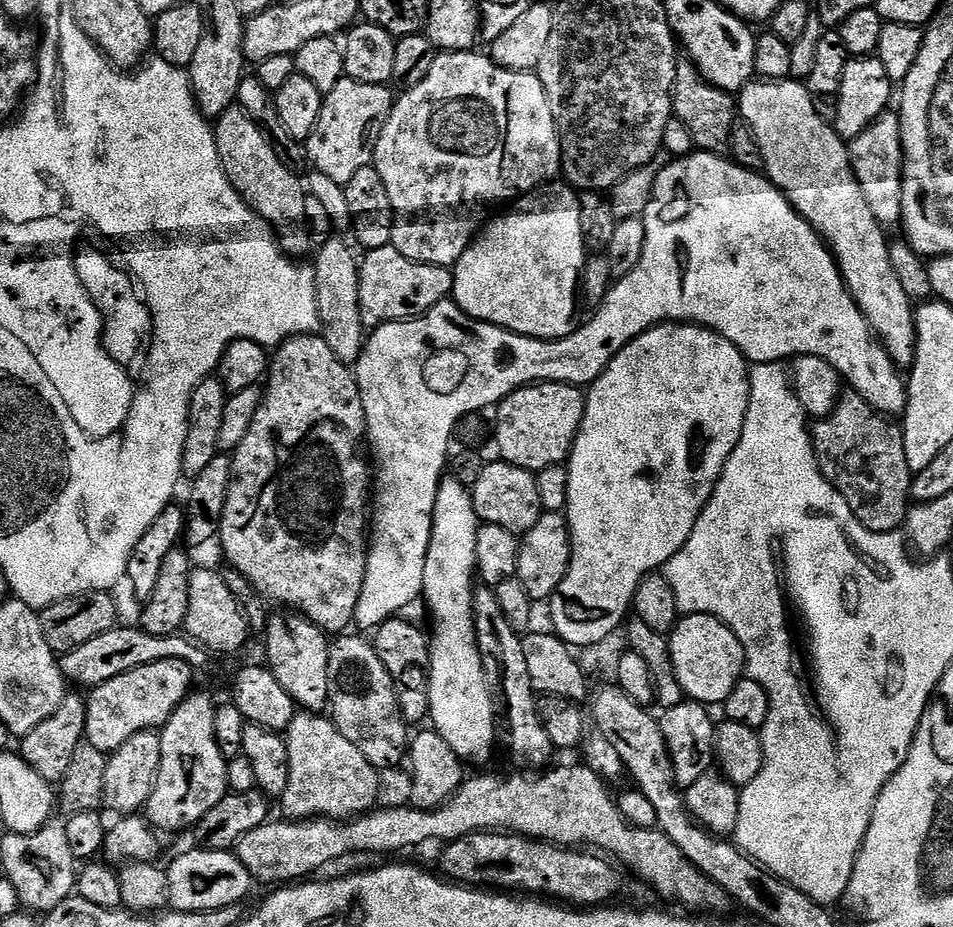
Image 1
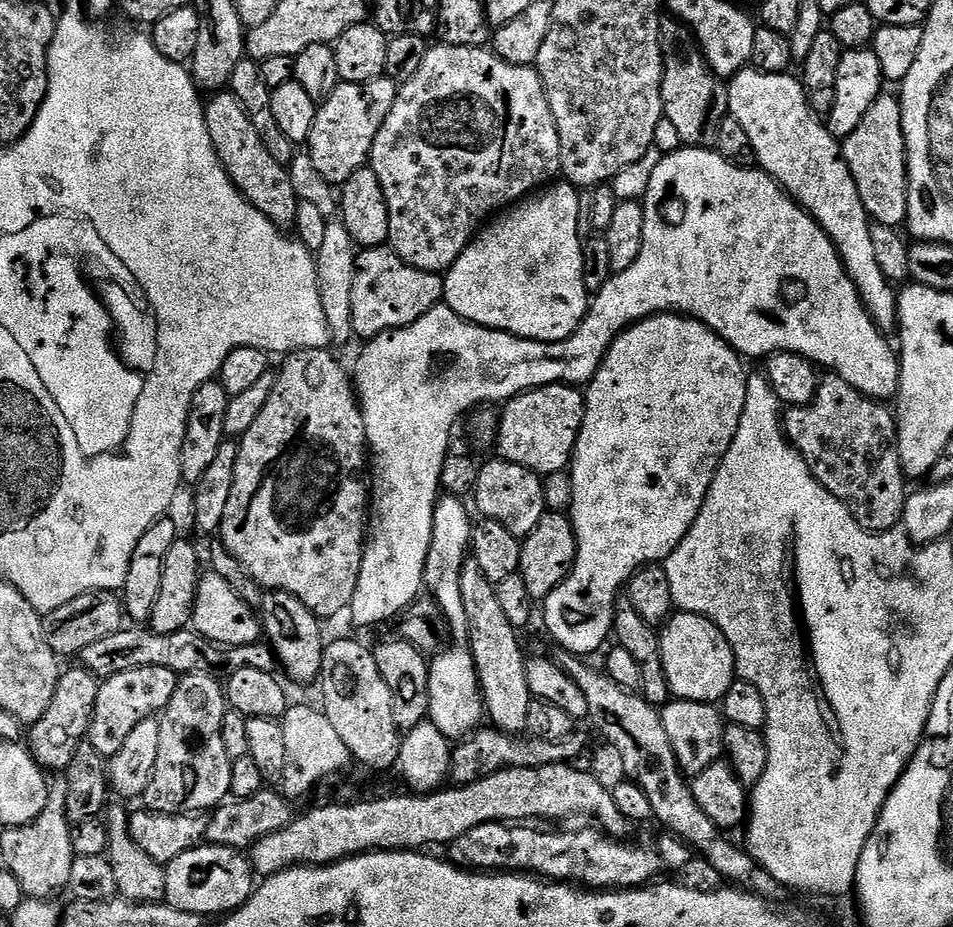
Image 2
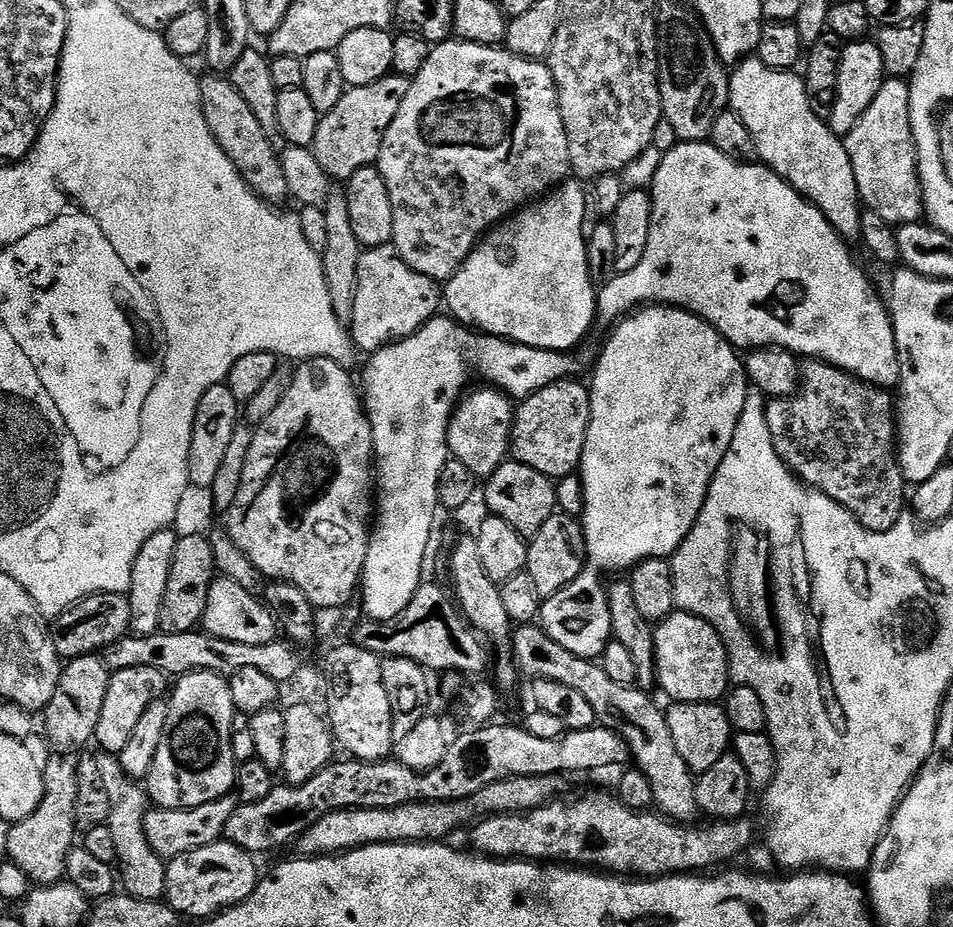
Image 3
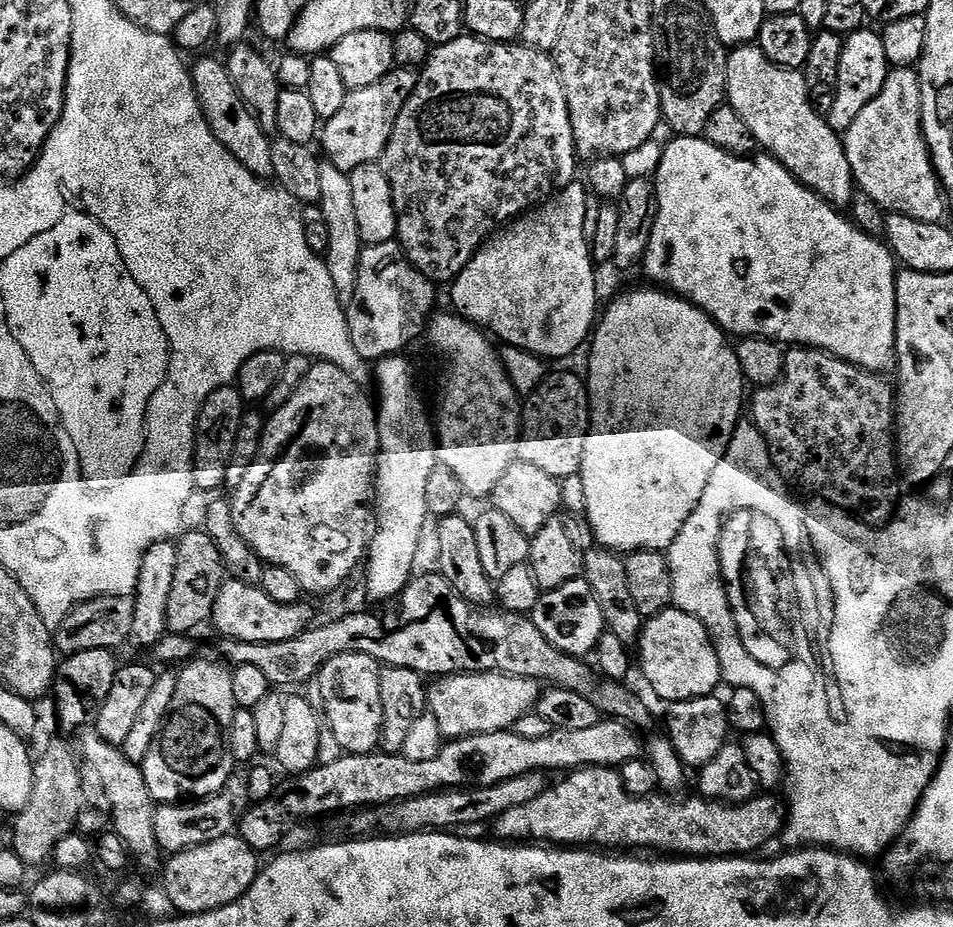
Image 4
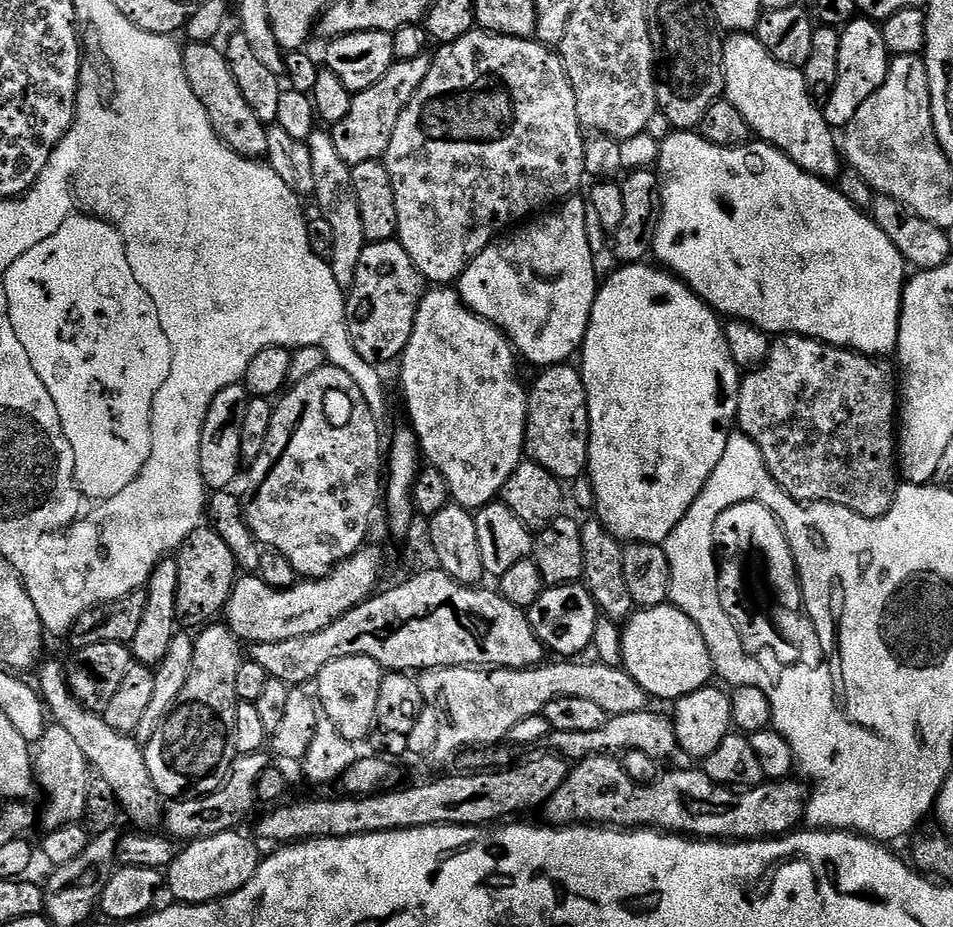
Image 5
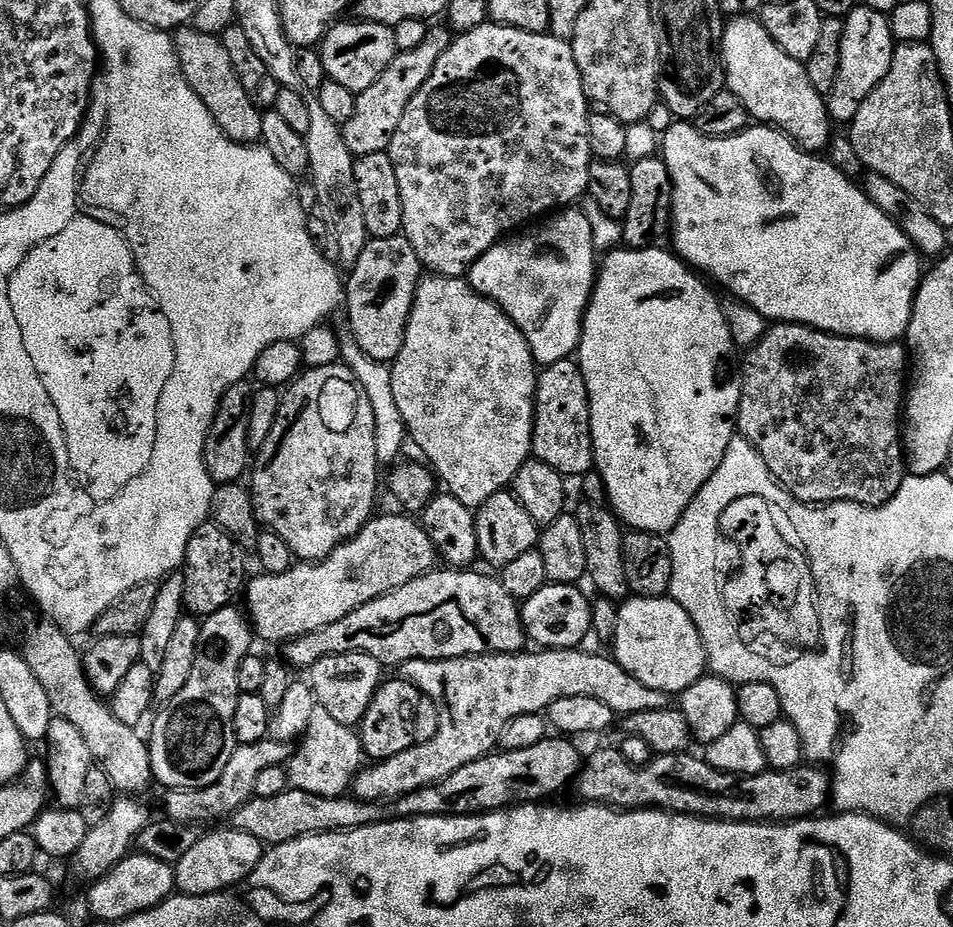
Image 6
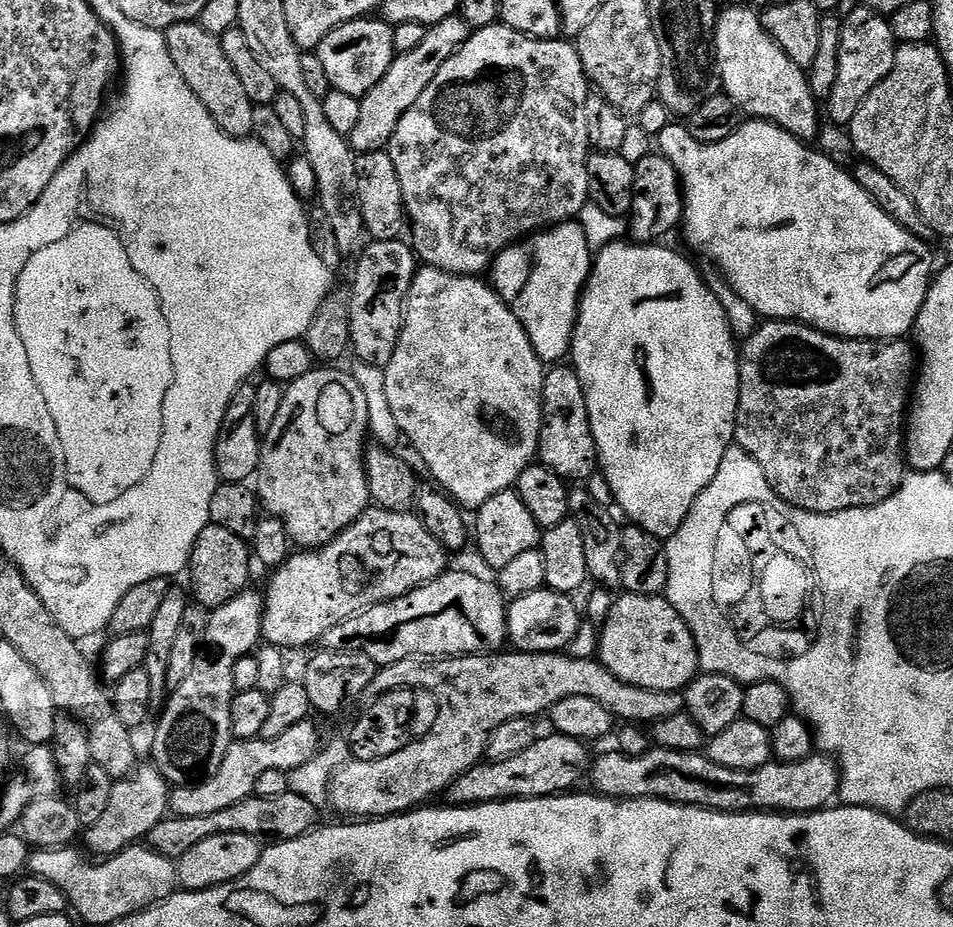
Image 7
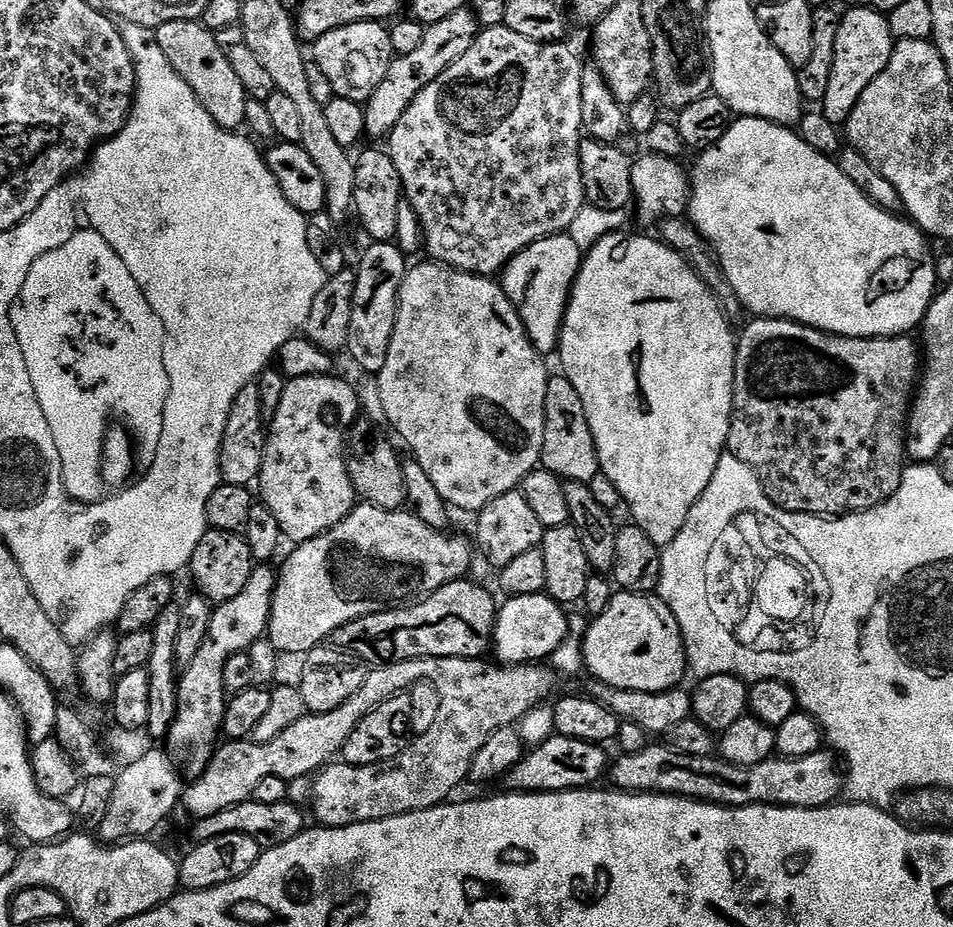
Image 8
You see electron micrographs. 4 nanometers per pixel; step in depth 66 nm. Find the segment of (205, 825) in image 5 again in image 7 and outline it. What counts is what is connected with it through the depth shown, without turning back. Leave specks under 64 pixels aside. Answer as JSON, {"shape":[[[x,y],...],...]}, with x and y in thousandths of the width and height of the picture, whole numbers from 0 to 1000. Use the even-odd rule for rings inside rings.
{"shape":[[[326,776],[313,779],[313,783],[304,783],[304,787],[292,792],[292,796],[244,800],[239,807],[237,818],[233,818],[233,826],[229,826],[225,835],[220,835],[215,841],[191,846],[179,851],[176,867],[179,879],[209,882],[215,878],[226,878],[228,874],[237,874],[268,855],[271,838],[278,831],[296,831],[303,834],[324,822],[338,806],[336,790],[327,780]]]}

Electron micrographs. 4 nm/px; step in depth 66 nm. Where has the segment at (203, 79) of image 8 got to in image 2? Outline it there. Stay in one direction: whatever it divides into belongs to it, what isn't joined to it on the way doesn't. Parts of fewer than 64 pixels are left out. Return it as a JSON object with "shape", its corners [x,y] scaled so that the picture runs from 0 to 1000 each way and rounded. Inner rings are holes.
{"shape":[[[232,97],[215,111],[214,126],[216,136],[220,140],[220,149],[225,153],[225,162],[235,176],[239,191],[252,204],[252,208],[272,229],[279,231],[279,235],[288,238],[291,246],[305,247],[311,241],[316,216],[312,214],[308,201],[304,196],[302,181],[293,177],[288,170],[288,166],[283,166],[279,153],[262,132],[254,110],[250,110],[250,106],[246,106],[242,98]]]}

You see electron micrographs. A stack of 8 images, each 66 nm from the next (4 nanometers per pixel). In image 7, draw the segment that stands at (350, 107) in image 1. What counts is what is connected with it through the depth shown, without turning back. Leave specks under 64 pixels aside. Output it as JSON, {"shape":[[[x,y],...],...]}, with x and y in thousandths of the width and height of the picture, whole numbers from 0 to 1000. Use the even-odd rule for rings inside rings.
{"shape":[[[482,15],[468,19],[464,24],[452,27],[449,30],[447,41],[434,54],[421,56],[411,66],[409,76],[392,93],[392,97],[385,99],[378,108],[376,119],[376,132],[371,135],[367,148],[370,164],[401,164],[407,159],[407,154],[413,149],[413,140],[418,140],[418,132],[430,119],[430,114],[455,88],[455,80],[466,68],[474,61],[484,50],[491,44],[493,31],[491,25]]]}

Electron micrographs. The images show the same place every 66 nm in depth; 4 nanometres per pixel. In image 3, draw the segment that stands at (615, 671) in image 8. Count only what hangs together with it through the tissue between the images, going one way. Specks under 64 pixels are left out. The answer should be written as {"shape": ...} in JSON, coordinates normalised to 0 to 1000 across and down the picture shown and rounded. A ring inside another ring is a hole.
{"shape":[[[708,659],[687,674],[688,736],[692,745],[702,751],[702,756],[756,757],[766,741],[764,696],[761,687],[753,685],[747,669],[738,669],[727,660]]]}

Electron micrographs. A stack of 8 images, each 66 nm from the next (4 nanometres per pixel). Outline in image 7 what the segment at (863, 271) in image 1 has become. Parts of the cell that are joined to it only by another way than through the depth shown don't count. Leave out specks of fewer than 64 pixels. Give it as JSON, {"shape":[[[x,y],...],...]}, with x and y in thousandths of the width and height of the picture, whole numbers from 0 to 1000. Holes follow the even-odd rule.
{"shape":[[[764,9],[751,18],[751,32],[749,36],[749,69],[753,74],[753,86],[760,90],[759,98],[778,118],[786,122],[786,126],[795,129],[805,129],[808,134],[814,134],[823,138],[829,145],[833,145],[845,153],[857,150],[858,133],[856,134],[856,115],[858,109],[853,104],[845,74],[829,67],[825,58],[804,37],[804,32],[797,26],[796,16],[785,9]]]}

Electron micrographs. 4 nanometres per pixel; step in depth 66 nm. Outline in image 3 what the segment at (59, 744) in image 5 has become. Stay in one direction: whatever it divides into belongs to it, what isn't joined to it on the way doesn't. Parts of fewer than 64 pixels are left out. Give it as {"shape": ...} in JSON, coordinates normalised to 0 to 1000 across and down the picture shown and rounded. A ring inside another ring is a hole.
{"shape":[[[65,813],[56,814],[57,818],[45,825],[46,857],[36,878],[25,885],[14,888],[7,904],[6,917],[9,929],[23,935],[30,948],[41,955],[59,954],[68,944],[68,928],[72,917],[79,912],[80,872],[82,859],[81,823]]]}

